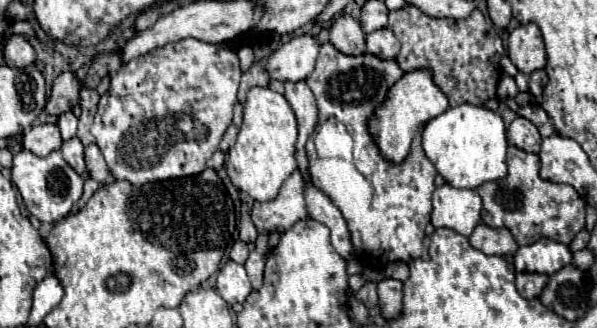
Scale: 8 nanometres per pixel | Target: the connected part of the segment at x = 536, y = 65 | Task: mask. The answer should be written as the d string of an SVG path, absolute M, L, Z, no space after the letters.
M536 24L518 26L508 38L508 56L512 64L526 76L546 66L546 50L540 28Z

